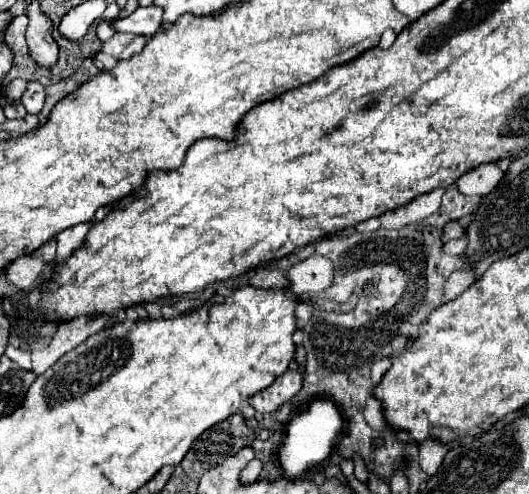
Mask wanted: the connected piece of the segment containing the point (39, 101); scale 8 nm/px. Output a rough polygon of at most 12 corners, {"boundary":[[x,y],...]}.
{"boundary":[[29,81],[21,103],[29,113],[39,113],[45,103],[45,87]]}

